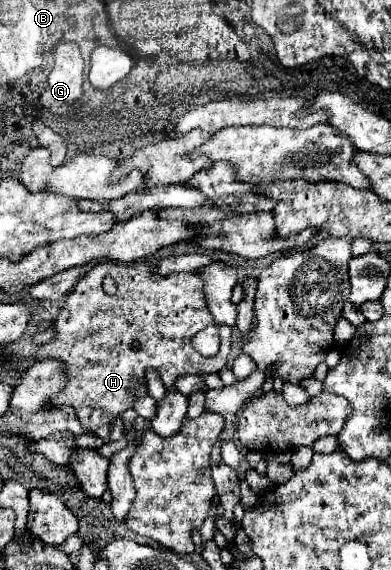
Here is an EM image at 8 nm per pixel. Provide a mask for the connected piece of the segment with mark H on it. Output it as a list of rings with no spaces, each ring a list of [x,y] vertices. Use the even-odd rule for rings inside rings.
[[[137,261],[137,263],[99,263],[95,265],[67,295],[65,305],[61,307],[57,319],[55,319],[55,341],[49,341],[47,345],[39,345],[35,359],[49,359],[55,357],[61,361],[61,365],[67,371],[67,385],[63,387],[53,401],[45,405],[45,409],[51,407],[63,407],[71,405],[73,409],[93,409],[93,411],[75,411],[79,423],[85,431],[95,433],[97,437],[105,439],[109,437],[109,423],[113,417],[123,415],[125,409],[133,407],[135,399],[145,395],[147,383],[145,383],[145,371],[149,367],[155,367],[161,375],[167,389],[173,387],[175,379],[187,373],[217,373],[223,365],[227,365],[229,345],[231,345],[231,327],[219,325],[221,329],[221,349],[215,357],[201,357],[191,345],[191,339],[195,333],[203,331],[205,327],[213,325],[213,317],[205,305],[205,293],[203,293],[203,281],[197,273],[173,273],[169,277],[163,277],[155,269],[155,261]],[[105,277],[113,277],[117,283],[117,293],[109,295],[103,291],[101,281]],[[139,341],[139,349],[133,349],[131,343]]]

